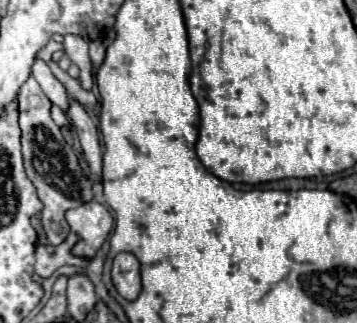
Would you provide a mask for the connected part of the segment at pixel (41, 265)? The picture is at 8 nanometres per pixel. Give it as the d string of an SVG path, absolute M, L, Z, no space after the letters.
M70 233L60 245L38 245L36 247L36 263L34 269L40 277L50 277L58 267L66 263L76 263L76 259L70 255L70 247L78 241L78 235Z

